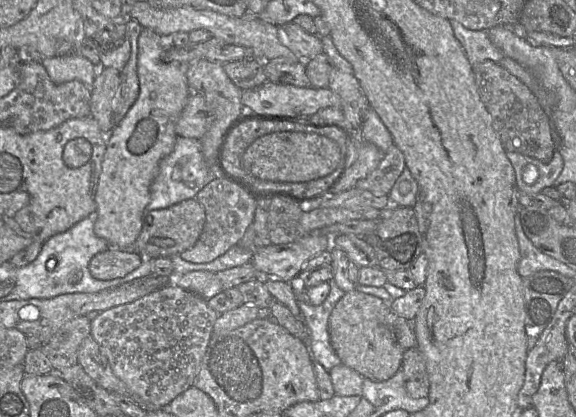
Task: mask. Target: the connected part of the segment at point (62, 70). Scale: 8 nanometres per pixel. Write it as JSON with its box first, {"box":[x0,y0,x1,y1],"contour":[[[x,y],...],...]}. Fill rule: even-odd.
{"box":[41,53,98,88],"contour":[[[77,53],[46,57],[41,64],[57,84],[78,80],[91,88],[98,73],[98,67]]]}

